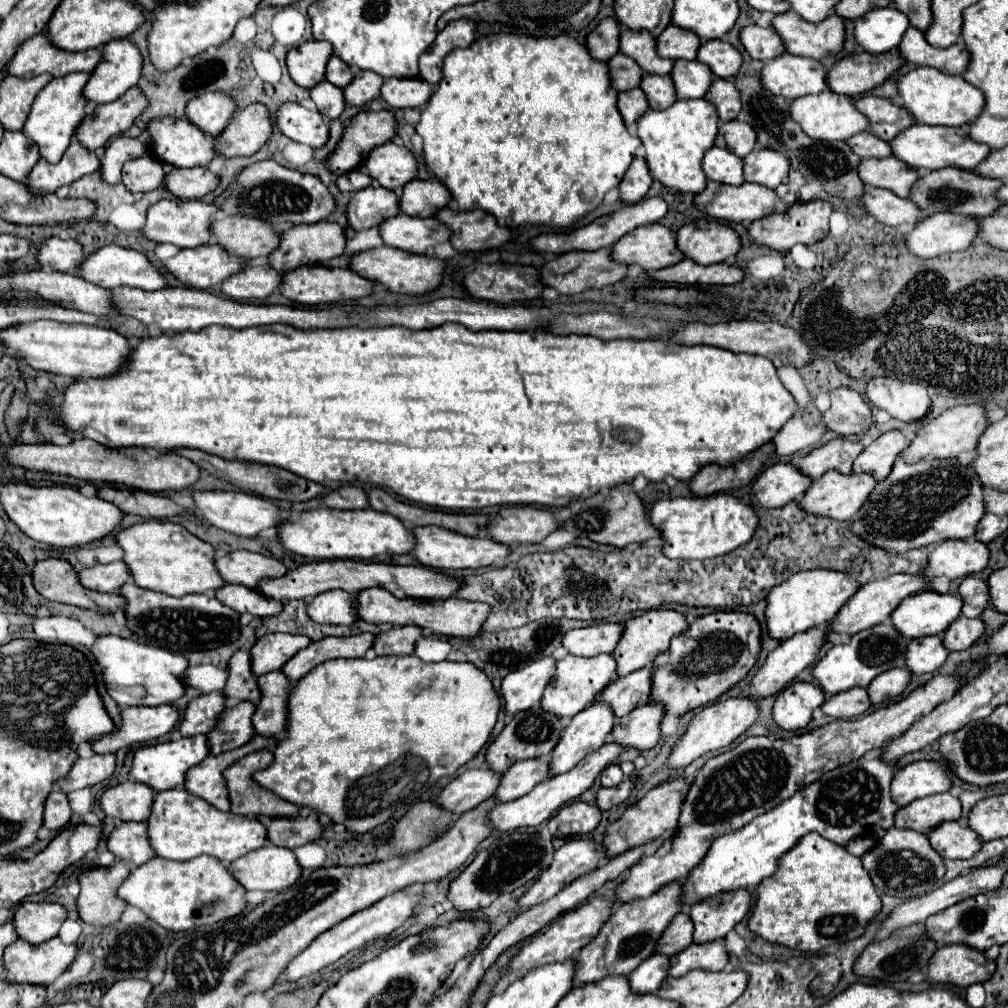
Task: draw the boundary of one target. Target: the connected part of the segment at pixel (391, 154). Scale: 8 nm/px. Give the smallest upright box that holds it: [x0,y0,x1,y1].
[363,142,419,190]

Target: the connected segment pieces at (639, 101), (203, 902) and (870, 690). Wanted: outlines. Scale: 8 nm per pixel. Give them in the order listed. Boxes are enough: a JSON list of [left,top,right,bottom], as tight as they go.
[[617,88,649,132],[117,856,245,932],[867,668,911,704]]

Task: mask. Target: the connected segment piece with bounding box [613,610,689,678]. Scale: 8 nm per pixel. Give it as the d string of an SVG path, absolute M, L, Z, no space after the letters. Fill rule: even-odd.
M649 610L639 618L631 618L623 624L623 634L619 644L613 650L613 658L617 662L617 676L627 676L639 668L647 668L657 654L665 652L669 648L669 640L677 634L681 634L687 628L685 616L681 616L675 610Z

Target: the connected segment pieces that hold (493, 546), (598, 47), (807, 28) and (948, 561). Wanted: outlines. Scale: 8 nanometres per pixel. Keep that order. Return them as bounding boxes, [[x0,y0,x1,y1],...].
[[411,528,511,570],[587,16,621,60],[771,10,845,58],[921,538,987,584]]

